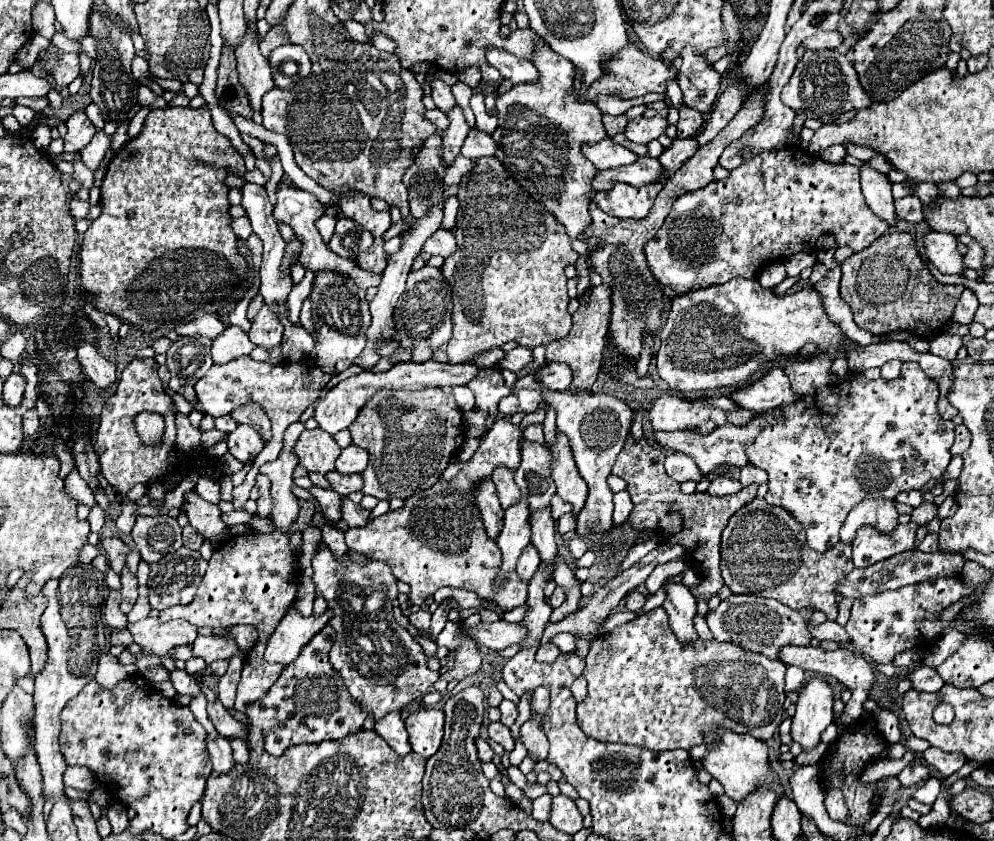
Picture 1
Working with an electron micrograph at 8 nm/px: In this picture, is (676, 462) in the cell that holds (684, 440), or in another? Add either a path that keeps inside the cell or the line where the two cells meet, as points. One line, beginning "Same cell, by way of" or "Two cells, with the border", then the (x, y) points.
Two cells, with the border (666, 452), (682, 452), (690, 456), (704, 476), (698, 483)

